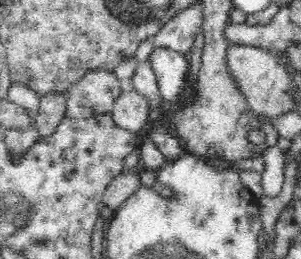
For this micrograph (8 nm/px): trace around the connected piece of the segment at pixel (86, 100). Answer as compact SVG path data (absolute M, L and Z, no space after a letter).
M89 70L68 89L66 118L89 118L108 113L120 97L120 82L113 71Z

